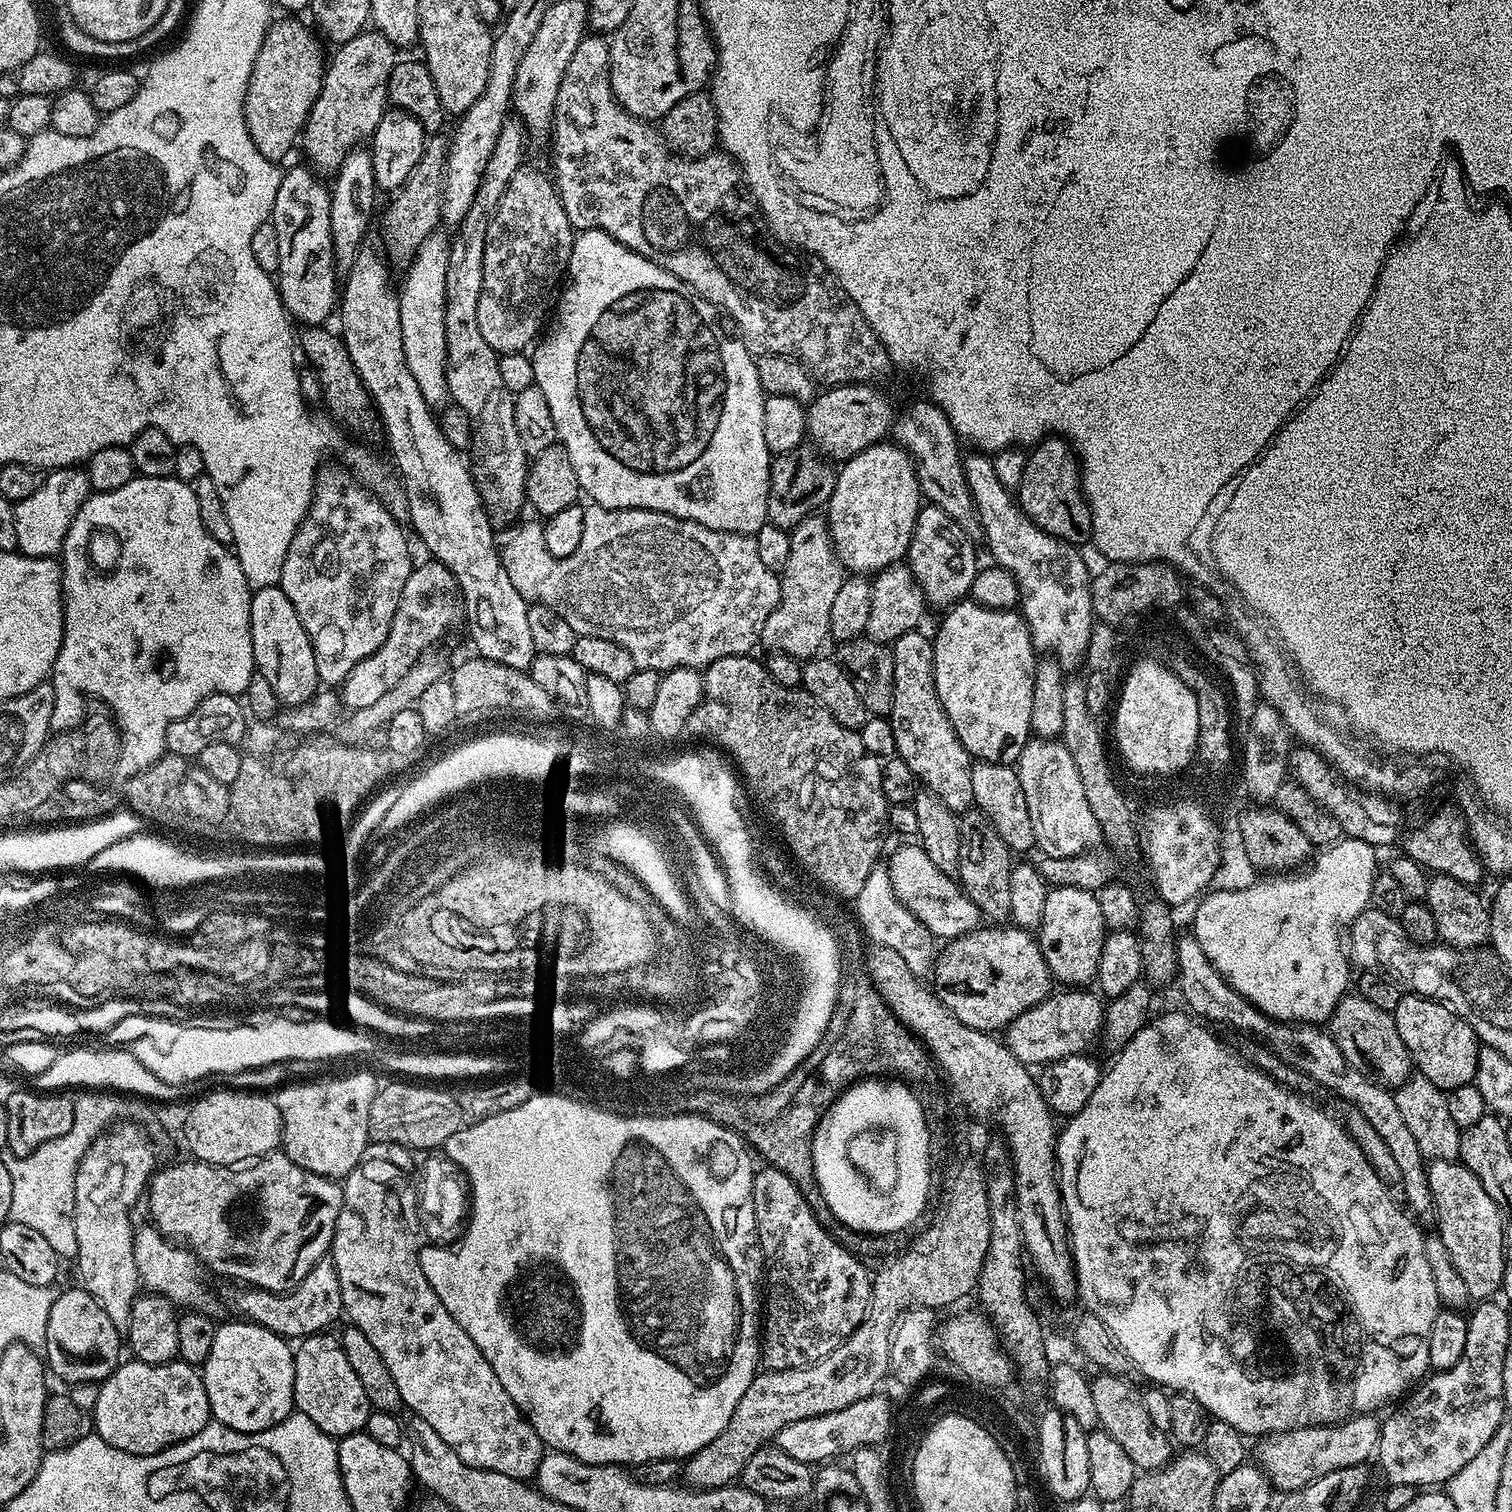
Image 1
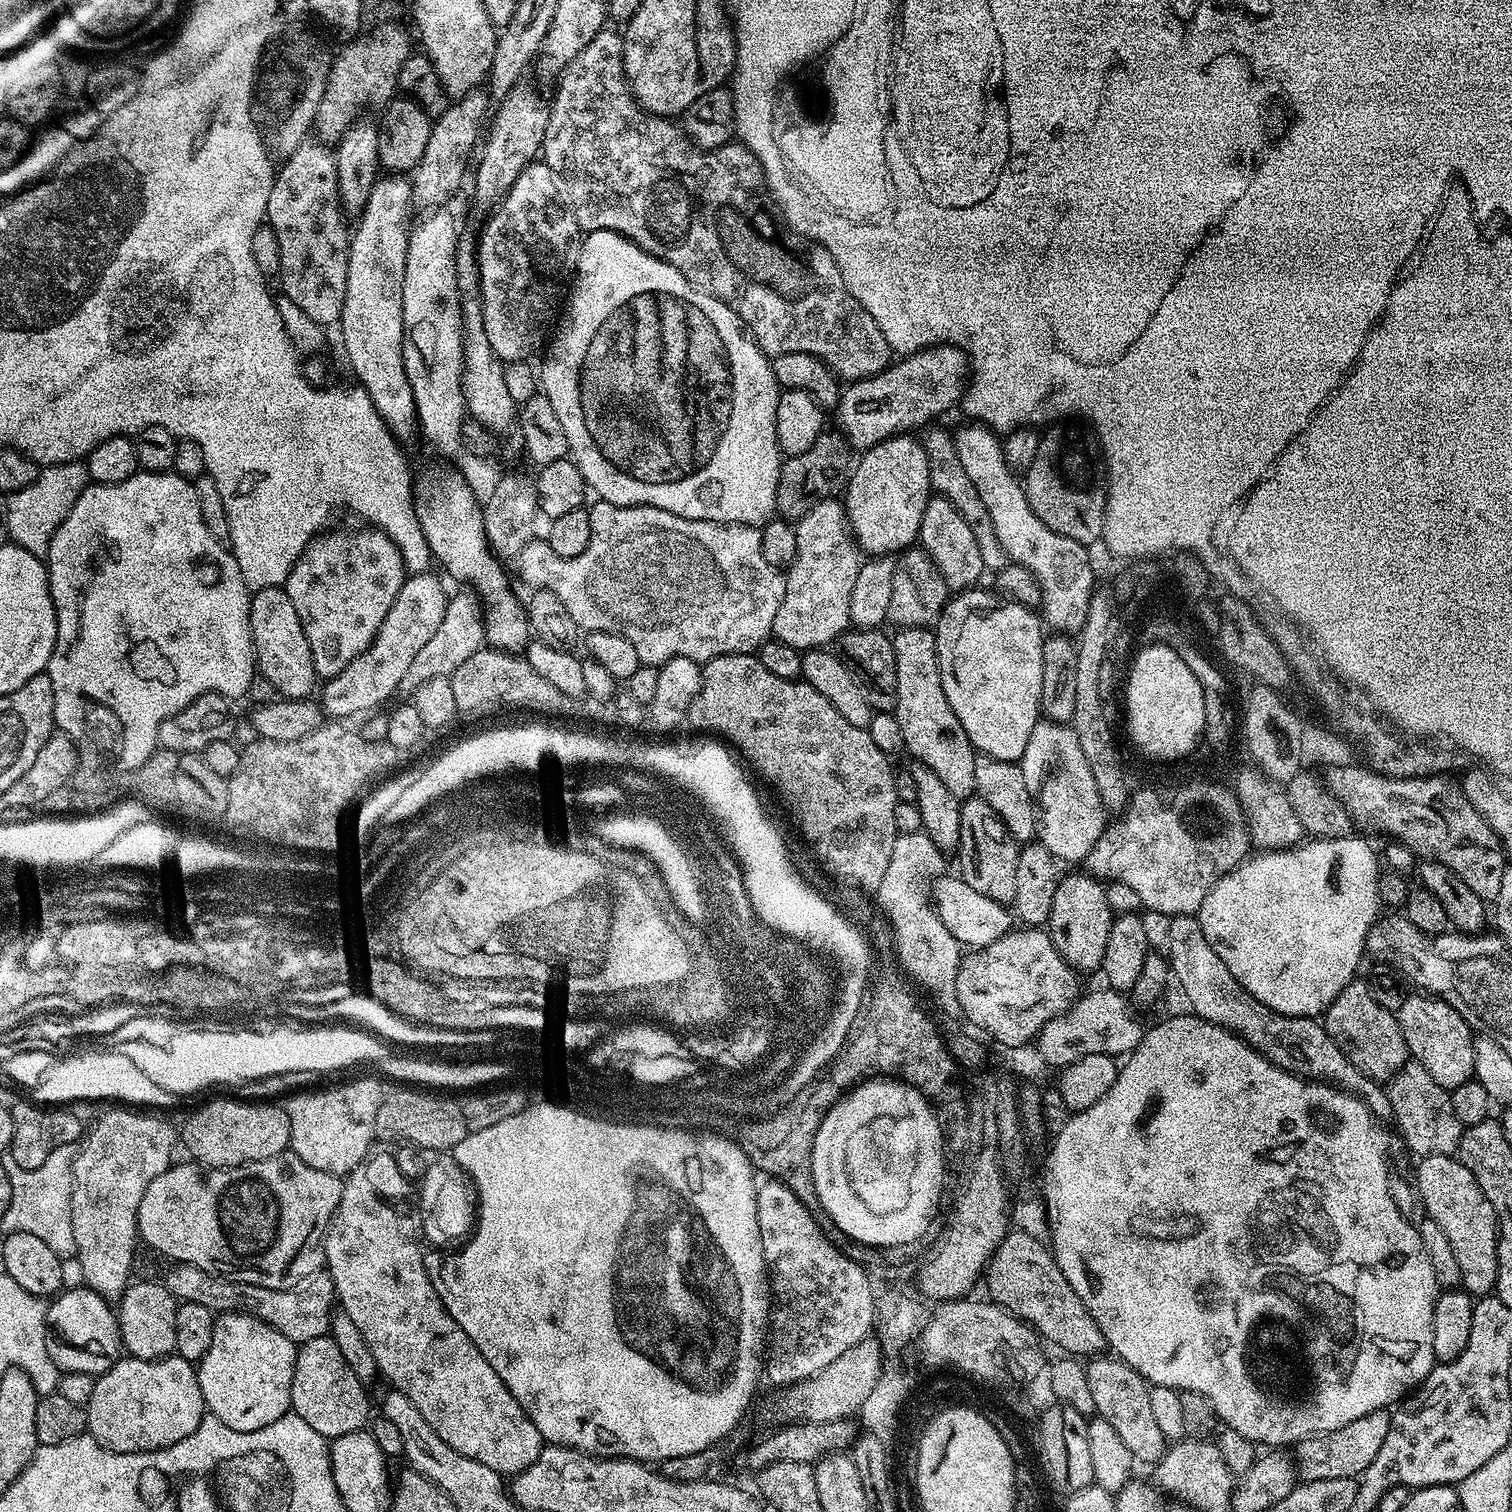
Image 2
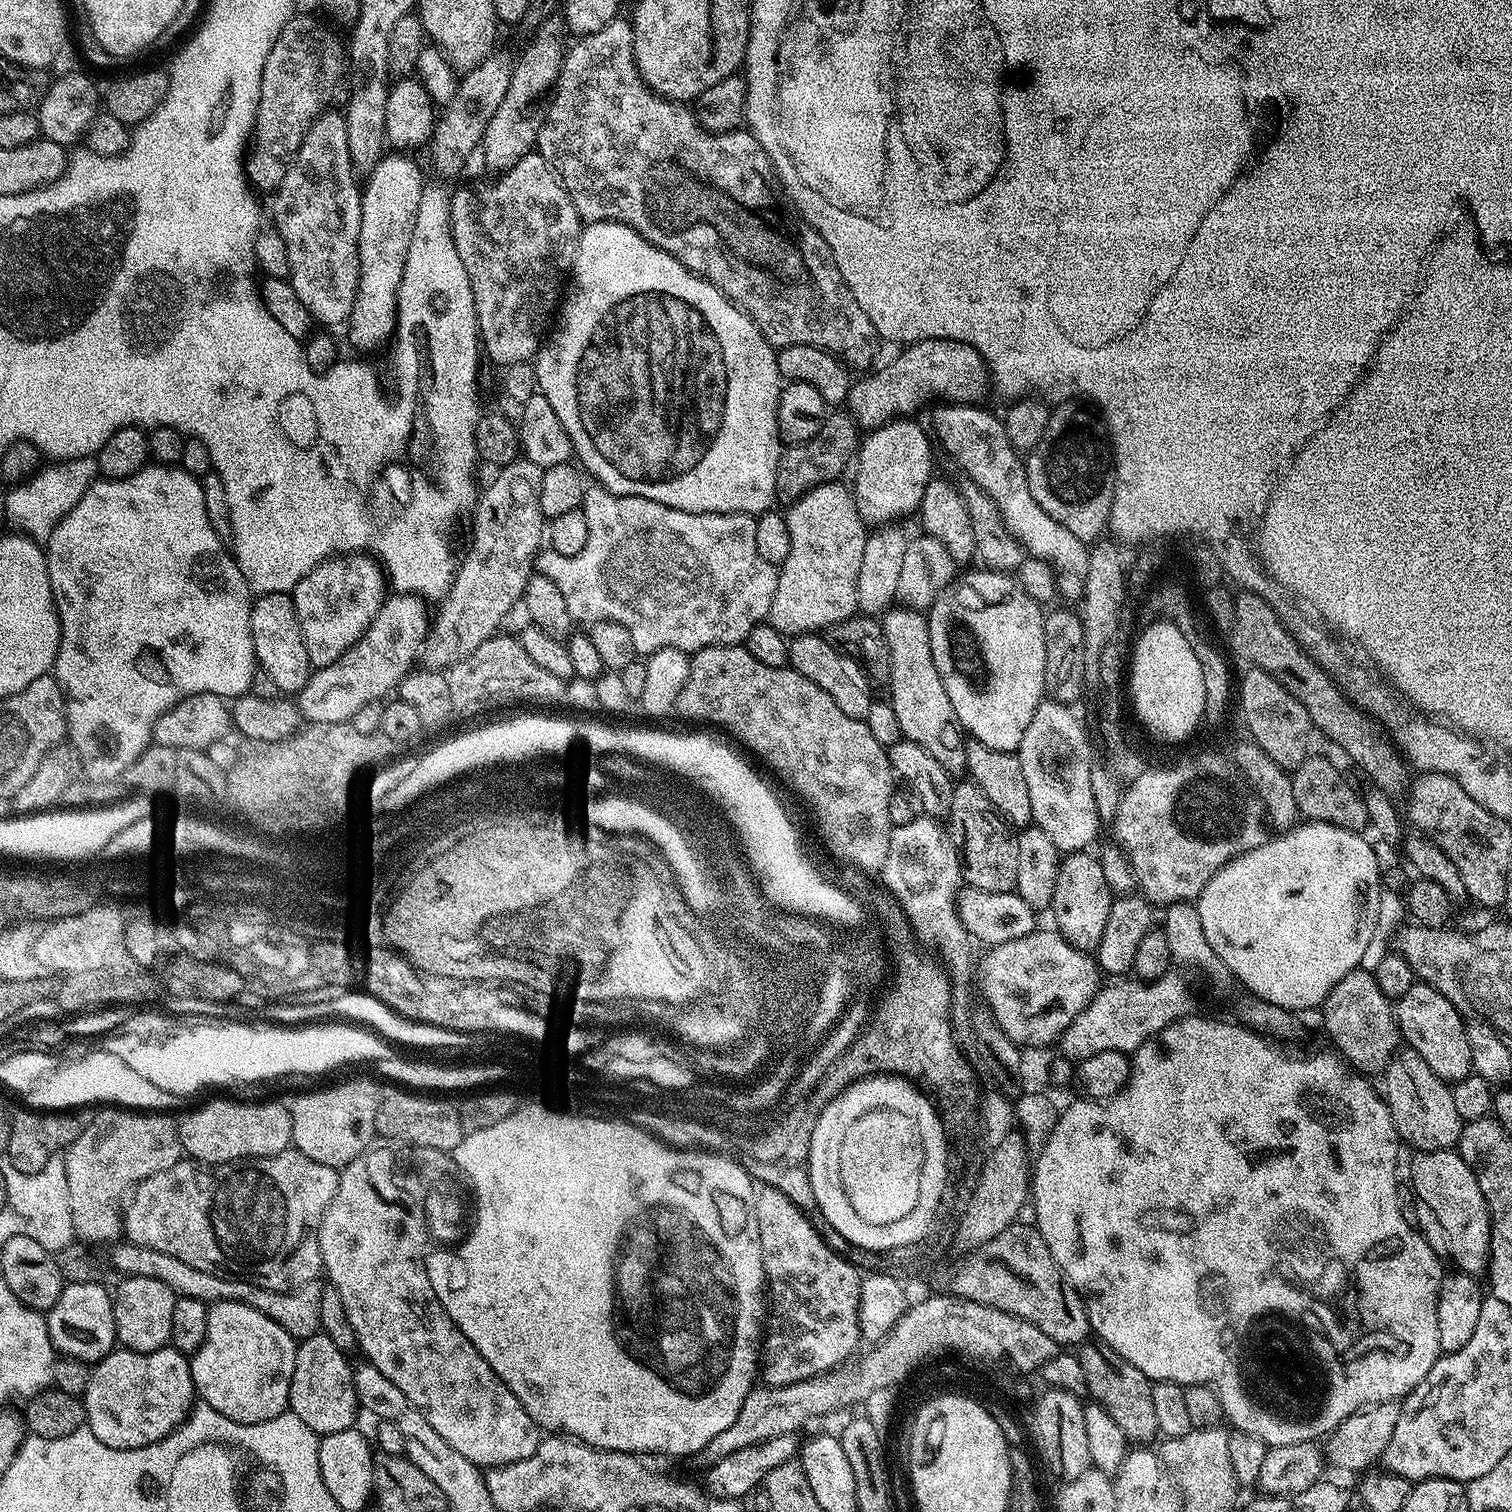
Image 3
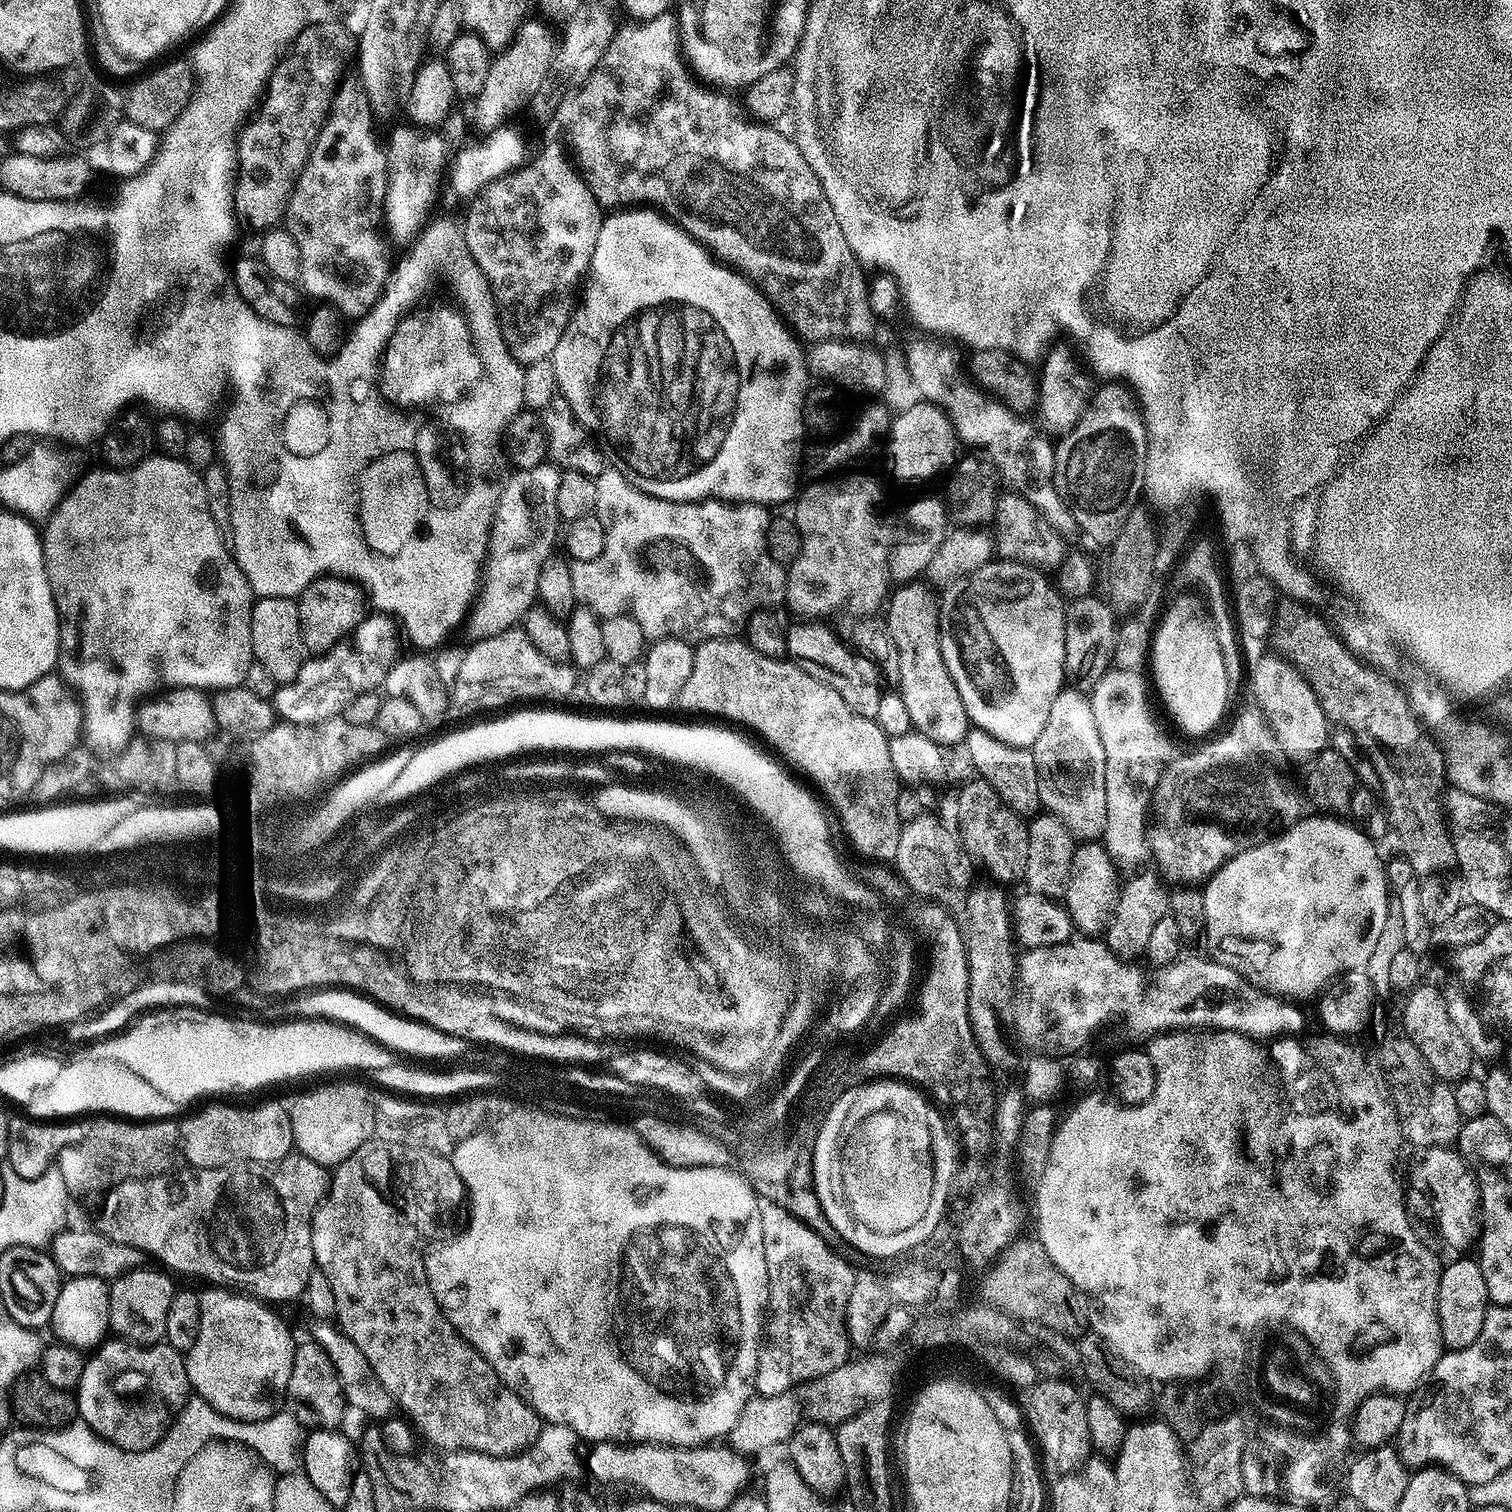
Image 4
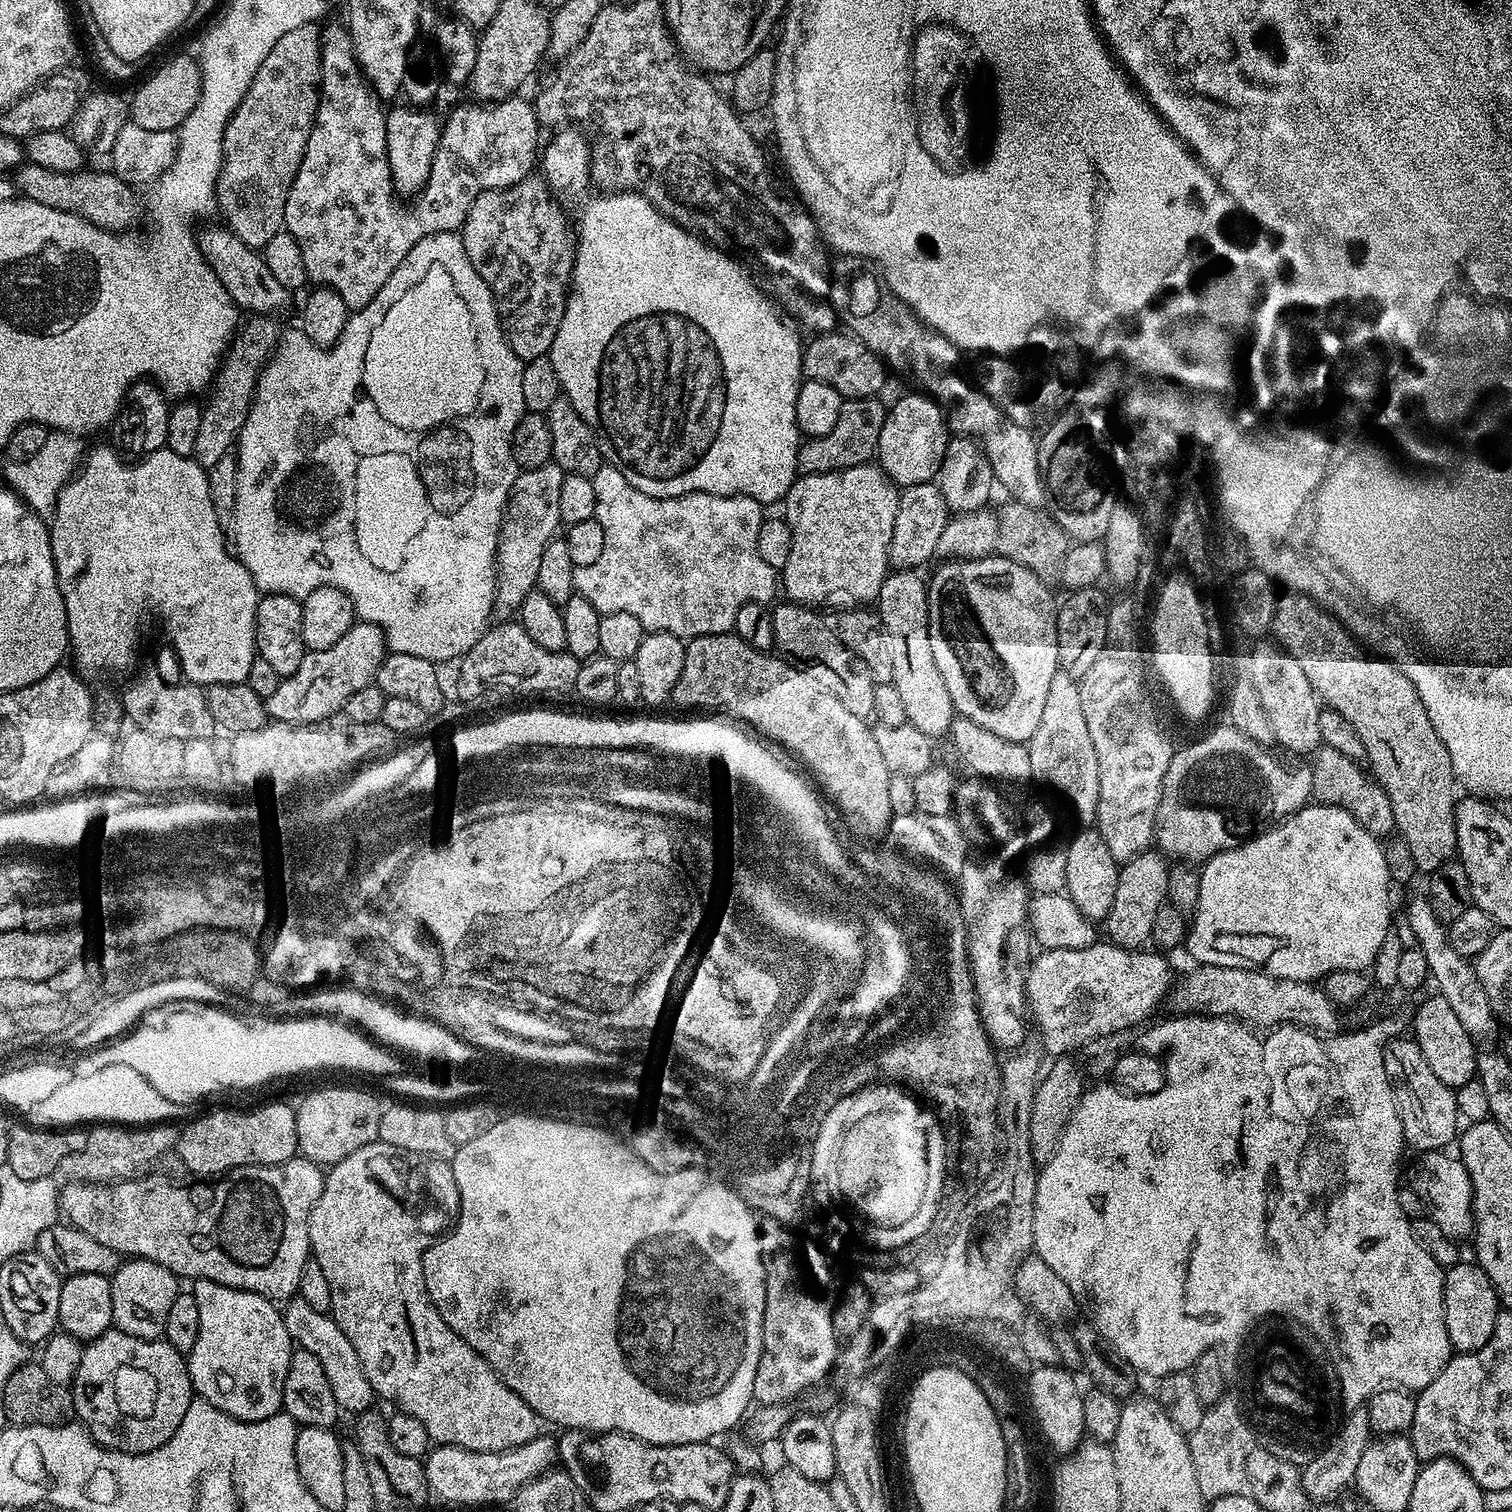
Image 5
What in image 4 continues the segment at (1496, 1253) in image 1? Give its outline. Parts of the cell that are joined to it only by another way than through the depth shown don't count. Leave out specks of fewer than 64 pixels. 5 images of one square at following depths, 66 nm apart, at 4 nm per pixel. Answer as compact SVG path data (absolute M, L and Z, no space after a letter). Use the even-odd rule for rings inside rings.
M1451 1147L1416 1148L1413 1153L1408 1164L1407 1183L1414 1190L1427 1192L1432 1200L1439 1239L1441 1236L1452 1248L1468 1248L1471 1244L1473 1247L1480 1239L1480 1187L1476 1184L1476 1175L1459 1151Z

